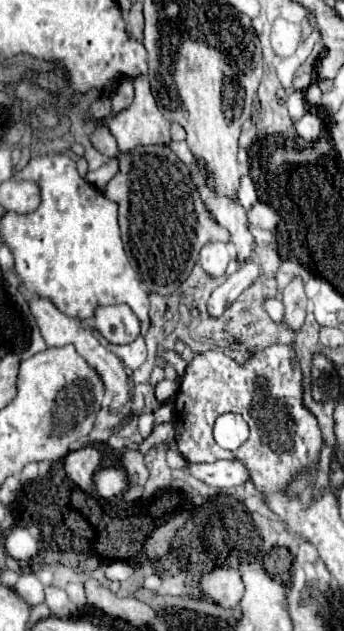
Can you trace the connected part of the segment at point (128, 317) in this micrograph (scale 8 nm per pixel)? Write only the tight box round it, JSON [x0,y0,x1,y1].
[94,305,140,345]

